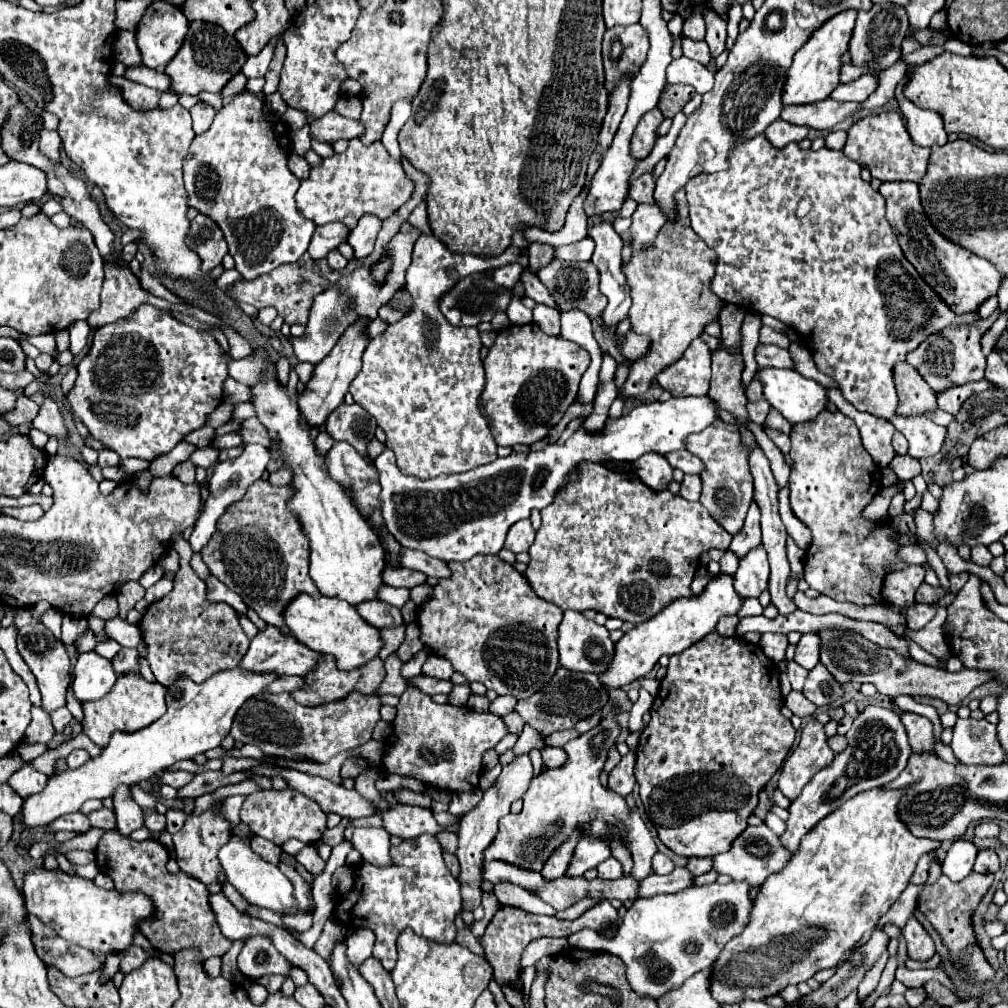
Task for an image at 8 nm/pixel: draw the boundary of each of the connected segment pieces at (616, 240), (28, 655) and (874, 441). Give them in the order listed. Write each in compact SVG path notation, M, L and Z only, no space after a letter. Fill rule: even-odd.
M603 222L595 228L591 228L589 236L595 240L595 252L593 252L591 262L601 272L601 292L609 300L609 304L603 312L603 324L617 326L619 322L623 322L627 318L627 312L631 308L629 284L621 270L623 240L609 222Z
M33 622L29 626L23 626L17 636L17 648L31 672L37 678L41 696L43 696L43 710L51 716L57 708L65 706L65 690L69 684L69 656L63 640L57 640L49 628L45 628L39 622Z
M827 388L827 398L839 408L839 412L849 416L857 424L857 428L861 430L863 446L871 454L875 464L879 468L889 466L891 458L895 456L895 450L891 446L891 438L893 438L895 426L891 422L887 422L887 418L879 418L879 416L873 416L869 412L861 412L855 406L851 406L843 398L839 388Z

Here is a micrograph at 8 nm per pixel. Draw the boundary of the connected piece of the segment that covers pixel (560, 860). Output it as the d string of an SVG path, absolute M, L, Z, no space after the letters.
M577 828L569 834L569 838L549 856L549 860L545 862L541 874L545 878L559 878L563 874L567 874L567 868L571 864L571 856L573 856L573 850L575 846L579 844L579 838L583 838L583 830Z

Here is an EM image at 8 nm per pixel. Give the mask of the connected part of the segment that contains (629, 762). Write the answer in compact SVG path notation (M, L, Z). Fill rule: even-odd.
M629 752L609 774L609 788L623 798L627 798L635 788L635 776L633 776L635 760L637 760L635 752Z

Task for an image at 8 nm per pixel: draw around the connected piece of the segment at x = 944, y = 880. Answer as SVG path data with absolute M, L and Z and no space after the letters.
M971 872L961 882L951 882L947 876L941 876L933 886L925 886L925 890L919 896L919 904L917 904L929 916L931 924L941 934L943 942L949 946L953 962L957 962L959 966L967 968L967 972L975 978L975 982L989 980L995 974L995 970L987 964L981 948L977 946L975 934L971 930L971 914L973 914L977 902L989 890L991 882L993 882L993 874L979 874L979 872Z

